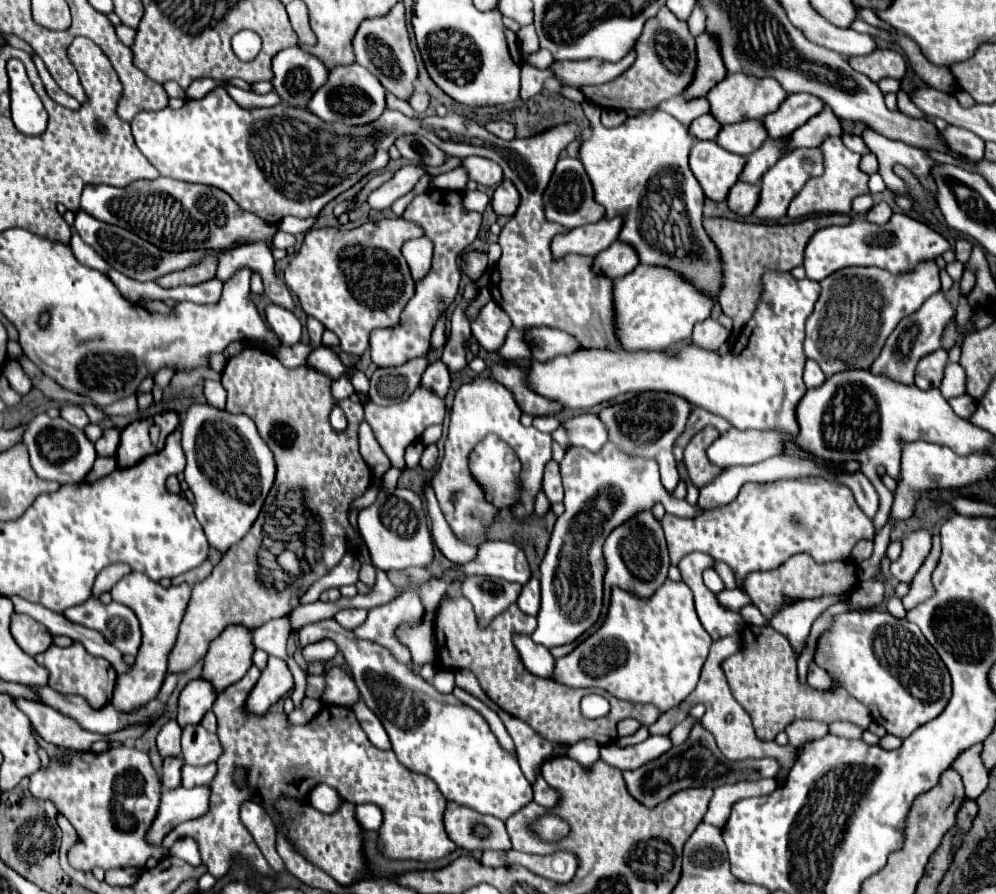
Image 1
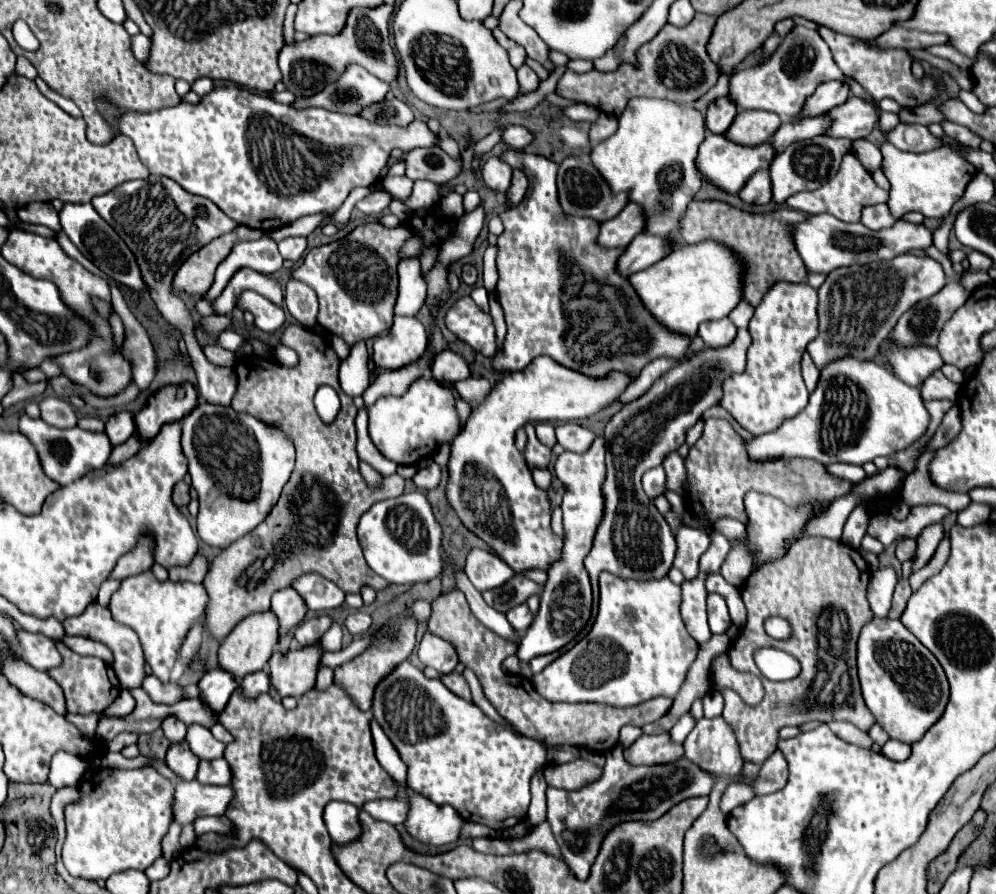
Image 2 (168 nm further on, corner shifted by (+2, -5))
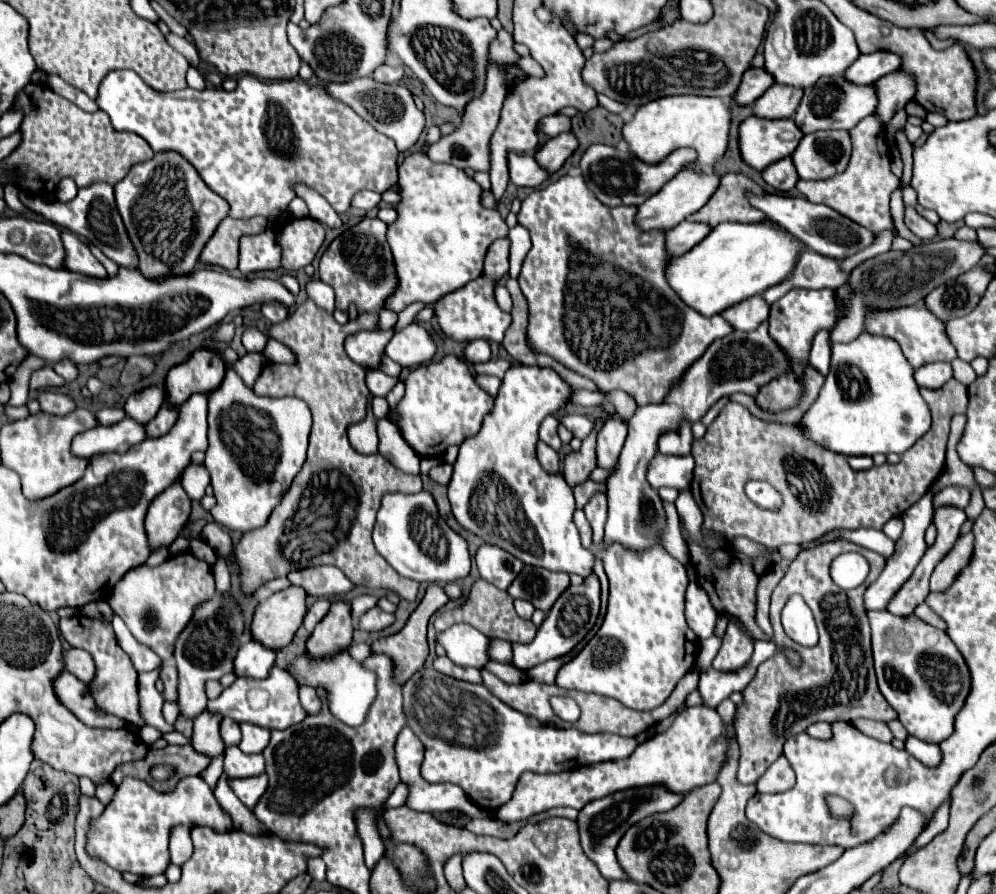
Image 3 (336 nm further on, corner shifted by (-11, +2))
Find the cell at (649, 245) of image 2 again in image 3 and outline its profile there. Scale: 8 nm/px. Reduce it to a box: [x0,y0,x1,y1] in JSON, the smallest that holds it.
[665,222,709,256]

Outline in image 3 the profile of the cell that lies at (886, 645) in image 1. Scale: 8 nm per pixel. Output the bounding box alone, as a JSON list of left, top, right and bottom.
[869,610,969,744]

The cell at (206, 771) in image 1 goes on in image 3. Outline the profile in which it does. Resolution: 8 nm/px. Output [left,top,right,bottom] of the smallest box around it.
[223,746,265,778]

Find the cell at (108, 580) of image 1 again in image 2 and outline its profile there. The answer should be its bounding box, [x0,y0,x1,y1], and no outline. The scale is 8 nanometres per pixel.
[112,535,154,579]

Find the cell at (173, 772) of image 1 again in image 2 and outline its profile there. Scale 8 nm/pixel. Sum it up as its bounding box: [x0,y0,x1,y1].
[166,741,200,781]

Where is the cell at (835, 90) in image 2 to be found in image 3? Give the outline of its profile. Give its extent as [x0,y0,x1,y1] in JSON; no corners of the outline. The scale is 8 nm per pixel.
[845,52,901,84]

